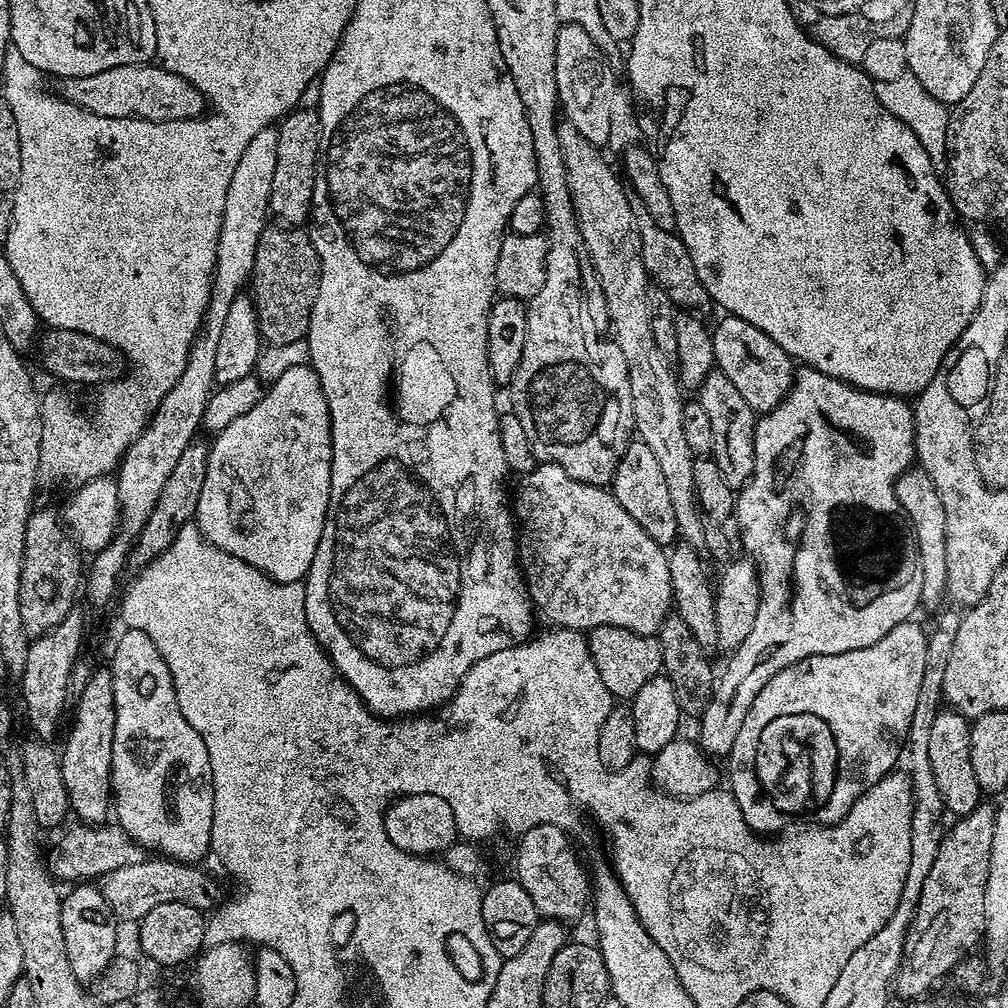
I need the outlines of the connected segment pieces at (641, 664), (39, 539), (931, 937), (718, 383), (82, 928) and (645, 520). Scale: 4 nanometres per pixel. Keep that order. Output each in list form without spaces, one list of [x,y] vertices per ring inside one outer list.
[[[603,624],[597,628],[587,629],[586,639],[588,653],[598,670],[598,678],[602,678],[606,690],[617,701],[631,701],[646,682],[661,675],[663,650],[656,636],[643,636],[622,626]]]
[[[33,511],[29,520],[32,528],[26,526],[25,540],[32,540],[32,552],[25,552],[21,570],[21,590],[18,592],[18,601],[21,606],[22,626],[28,632],[29,637],[37,638],[51,632],[56,624],[66,618],[68,612],[73,611],[76,600],[76,583],[81,583],[80,558],[82,552],[75,541],[70,538],[62,523],[61,517],[52,512]]]
[[[981,802],[969,816],[959,817],[956,825],[947,829],[944,840],[941,842],[934,866],[926,877],[922,888],[921,898],[918,900],[917,910],[914,911],[914,920],[910,922],[909,932],[906,934],[904,960],[896,974],[894,983],[895,995],[901,996],[905,1002],[913,998],[923,997],[948,971],[955,969],[969,955],[968,952],[984,931],[984,903],[986,902],[986,882],[990,870],[990,846],[994,838],[994,818],[996,808]]]
[[[713,370],[698,389],[698,401],[706,411],[712,427],[712,459],[720,468],[728,486],[739,490],[752,479],[756,455],[754,454],[754,434],[757,415],[746,402],[746,398],[735,389],[724,374]]]
[[[80,882],[72,893],[65,895],[61,902],[62,935],[65,939],[66,955],[73,972],[81,982],[99,981],[108,963],[117,955],[116,928],[107,924],[96,912],[109,911],[110,900],[103,891],[92,882]]]
[[[636,438],[629,443],[612,476],[610,491],[626,510],[626,514],[630,514],[630,518],[634,518],[634,522],[638,522],[638,526],[642,526],[642,530],[654,538],[654,542],[661,546],[677,543],[678,533],[670,490],[666,490],[666,478],[662,478],[662,466],[658,466],[654,450],[650,450],[650,446],[646,446],[643,440]]]

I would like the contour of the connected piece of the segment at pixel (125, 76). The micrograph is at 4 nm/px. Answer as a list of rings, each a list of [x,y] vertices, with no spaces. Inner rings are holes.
[[[155,63],[142,64],[127,64],[111,68],[102,74],[61,79],[59,95],[72,104],[85,108],[87,112],[99,112],[101,116],[121,116],[138,120],[195,120],[205,115],[204,95],[189,80]],[[136,88],[140,88],[140,92],[136,92]]]

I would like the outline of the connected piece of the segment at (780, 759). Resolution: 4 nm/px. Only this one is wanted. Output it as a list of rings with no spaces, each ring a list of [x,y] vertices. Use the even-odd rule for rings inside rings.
[[[913,622],[894,626],[880,641],[865,649],[850,650],[842,654],[822,654],[810,656],[797,664],[790,665],[792,672],[782,670],[784,676],[776,674],[770,678],[761,693],[754,699],[750,712],[734,741],[734,746],[726,760],[726,772],[736,772],[736,776],[748,776],[752,772],[752,760],[760,768],[760,780],[772,784],[772,780],[784,780],[792,788],[772,788],[776,792],[776,808],[784,808],[784,818],[801,816],[812,826],[836,824],[852,810],[854,802],[864,792],[868,792],[897,767],[902,749],[910,730],[914,708],[921,689],[923,671],[926,670],[926,650],[929,633]],[[800,716],[824,716],[832,736],[800,736]],[[764,752],[772,756],[764,764]],[[748,760],[748,768],[740,768]]]

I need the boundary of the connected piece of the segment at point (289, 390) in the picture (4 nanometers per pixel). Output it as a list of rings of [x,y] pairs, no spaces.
[[[307,363],[296,364],[288,368],[272,385],[267,385],[266,391],[260,401],[252,410],[247,410],[240,418],[222,429],[211,441],[208,453],[208,465],[206,466],[206,478],[202,482],[202,494],[198,498],[195,523],[201,534],[209,544],[220,548],[226,554],[254,566],[265,572],[270,579],[280,584],[294,584],[303,581],[308,575],[310,566],[314,562],[314,554],[318,550],[318,542],[322,538],[324,523],[328,520],[328,504],[330,498],[330,474],[332,473],[332,419],[328,413],[326,394],[322,390],[322,382],[318,374]]]

